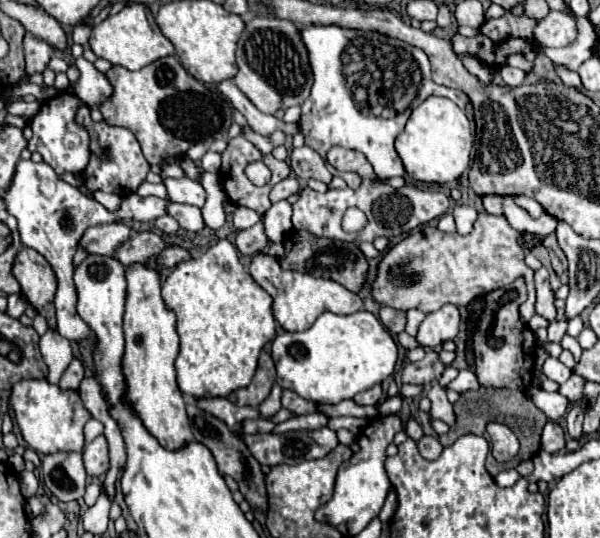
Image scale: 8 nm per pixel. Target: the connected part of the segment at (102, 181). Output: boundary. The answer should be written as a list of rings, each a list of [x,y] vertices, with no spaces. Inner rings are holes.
[[[86,106],[78,109],[75,121],[91,134],[96,133],[96,139],[91,138],[91,146],[89,146],[94,156],[90,157],[90,163],[84,169],[86,189],[90,193],[104,191],[104,193],[114,193],[114,195],[120,195],[120,197],[124,197],[128,193],[134,193],[146,181],[146,173],[150,171],[150,165],[144,159],[144,155],[140,151],[140,145],[138,145],[136,137],[132,135],[132,131],[128,131],[124,127],[112,127],[104,121],[94,122],[91,118],[90,108]]]

